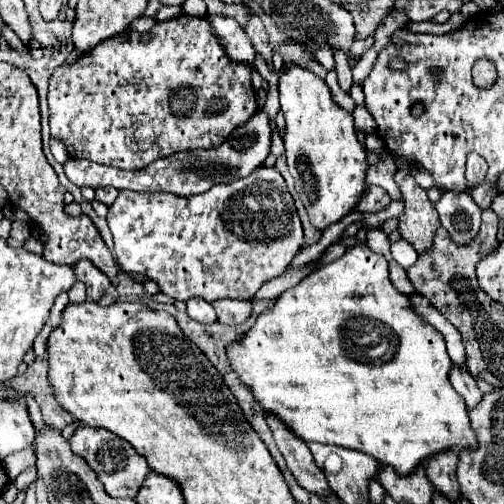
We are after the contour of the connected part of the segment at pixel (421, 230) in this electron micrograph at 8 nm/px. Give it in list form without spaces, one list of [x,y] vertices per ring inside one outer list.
[[[412,175],[404,177],[400,183],[400,193],[404,197],[404,215],[400,217],[402,239],[414,245],[418,253],[430,249],[436,229],[440,227],[438,211],[428,199],[426,189],[422,189]]]

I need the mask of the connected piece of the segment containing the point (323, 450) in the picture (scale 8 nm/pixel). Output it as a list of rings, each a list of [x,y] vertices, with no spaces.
[[[318,445],[318,447],[310,447],[310,451],[312,451],[312,455],[314,455],[316,465],[318,465],[320,469],[324,469],[324,459],[326,459],[330,453],[334,453],[334,447],[322,447],[322,445]]]

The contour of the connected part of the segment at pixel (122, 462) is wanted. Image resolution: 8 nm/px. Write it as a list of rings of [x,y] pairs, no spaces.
[[[82,425],[70,437],[70,445],[72,445],[72,451],[76,455],[80,455],[96,471],[98,479],[102,481],[102,485],[110,497],[136,497],[146,475],[150,473],[146,459],[142,455],[138,455],[128,441],[120,439],[112,431]]]

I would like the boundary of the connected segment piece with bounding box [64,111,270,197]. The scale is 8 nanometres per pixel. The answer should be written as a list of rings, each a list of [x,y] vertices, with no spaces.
[[[260,111],[250,119],[250,123],[238,127],[238,131],[232,131],[230,137],[214,149],[196,149],[186,153],[174,153],[168,157],[160,157],[154,163],[150,163],[144,169],[116,169],[106,167],[88,159],[70,159],[64,165],[66,177],[78,185],[78,187],[116,187],[116,189],[132,189],[132,191],[164,191],[174,195],[196,195],[202,191],[208,191],[216,183],[230,183],[234,179],[250,175],[256,167],[260,167],[270,153],[270,125],[268,117]]]

